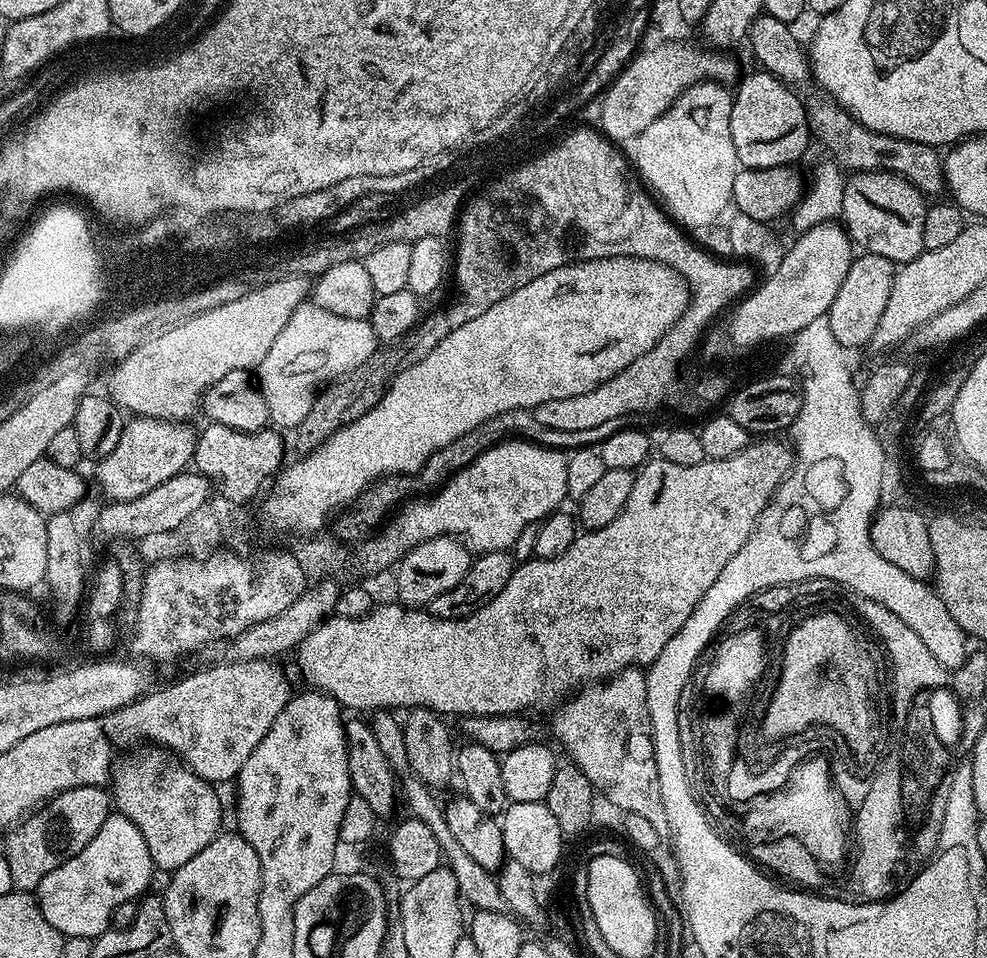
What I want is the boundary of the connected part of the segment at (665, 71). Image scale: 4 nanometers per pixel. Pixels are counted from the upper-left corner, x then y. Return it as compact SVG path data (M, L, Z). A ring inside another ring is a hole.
M662 42L657 48L645 47L637 51L599 101L599 127L603 135L613 142L631 142L690 86L701 84L703 80L729 82L728 80L737 79L736 64L728 54L720 50L709 50L707 47L695 48L688 43Z

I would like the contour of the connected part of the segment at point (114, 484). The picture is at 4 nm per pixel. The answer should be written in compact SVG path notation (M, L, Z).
M136 416L129 419L122 430L122 438L118 438L118 446L110 450L95 465L96 480L100 483L102 491L108 495L109 501L133 500L144 496L154 486L162 486L166 478L174 478L179 472L185 471L193 463L196 454L197 429L188 422L177 422L175 420L159 420L153 416Z

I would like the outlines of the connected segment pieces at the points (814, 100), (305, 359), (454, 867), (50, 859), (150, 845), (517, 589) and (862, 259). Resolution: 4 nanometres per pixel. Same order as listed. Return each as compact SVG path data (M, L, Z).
M815 90L803 97L804 109L808 115L808 126L813 137L829 144L836 151L835 159L845 169L852 172L892 172L895 176L906 178L923 192L925 197L936 198L945 191L944 161L941 153L931 144L899 140L896 136L887 136L881 132L862 126L853 116L837 104L827 92Z
M314 303L299 304L258 365L258 387L266 398L269 421L277 429L295 430L302 418L306 418L317 391L359 364L371 361L377 347L378 341L368 320L338 318L338 314L330 314L330 310L322 310Z
M411 774L405 775L406 778L401 781L400 792L402 798L404 796L409 812L415 819L425 822L430 832L434 834L435 840L439 843L441 855L447 862L448 867L454 874L455 881L458 883L461 899L470 902L477 911L484 912L502 912L507 909L505 899L502 897L501 891L498 889L496 876L479 866L478 862L474 862L466 850L462 848L457 841L454 840L454 834L450 831L450 826L446 825L443 805L433 797L433 791L426 787L425 784L416 776Z
M78 786L53 796L35 812L24 817L3 837L4 860L8 863L11 887L32 892L50 870L58 870L78 850L82 850L102 830L102 822L110 815L110 796L103 787Z
M144 746L141 752L133 756L124 756L115 761L110 772L110 796L114 808L119 815L130 818L138 830L142 830L142 838L146 838L146 850L150 850L150 858L157 869L171 874L176 869L186 866L194 854L206 850L214 837L221 835L220 819L224 812L220 809L220 796L215 787L194 774L191 768L179 756L159 746Z
M760 438L757 442L749 442L746 450L742 454L734 454L734 458L725 460L709 460L705 458L698 462L698 466L674 466L674 462L666 462L659 458L649 459L648 463L643 465L636 472L636 481L634 490L630 490L630 498L626 498L626 506L607 526L584 530L577 535L576 541L570 546L570 550L562 550L549 560L531 558L517 563L514 574L510 574L510 582L506 582L505 588L498 593L498 598L486 602L474 614L470 614L461 620L443 620L433 616L427 610L418 608L406 608L399 602L384 604L373 607L372 611L367 612L362 618L342 618L332 614L320 621L313 628L299 648L295 649L296 664L300 667L300 676L305 680L309 689L317 692L327 692L329 696L335 698L340 703L341 709L357 708L357 713L364 714L367 708L371 710L407 710L409 708L429 708L431 712L448 716L460 716L467 718L470 716L515 716L523 713L524 708L549 708L555 709L557 706L569 699L577 690L591 686L597 682L610 680L614 676L619 676L622 670L633 666L652 665L662 650L666 650L666 642L686 626L686 618L694 614L698 602L710 586L718 579L718 574L746 546L746 538L756 529L758 518L763 514L764 508L772 495L776 493L780 483L784 481L785 476L792 470L794 463L794 452L791 447L788 448L780 441L780 438Z
M864 252L853 259L827 314L830 330L844 348L855 350L871 341L874 330L878 330L882 310L886 310L886 301L890 298L890 286L894 286L896 270L897 265L890 258L882 258L878 254Z

